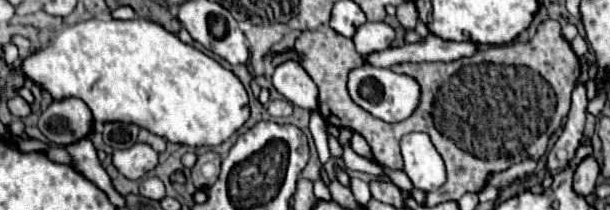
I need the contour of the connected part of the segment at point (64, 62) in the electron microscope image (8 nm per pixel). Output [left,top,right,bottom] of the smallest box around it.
[22,19,250,147]

